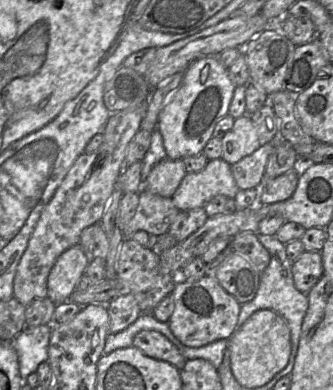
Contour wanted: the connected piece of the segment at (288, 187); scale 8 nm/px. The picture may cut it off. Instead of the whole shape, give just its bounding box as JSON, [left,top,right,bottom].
[249,169,299,211]

